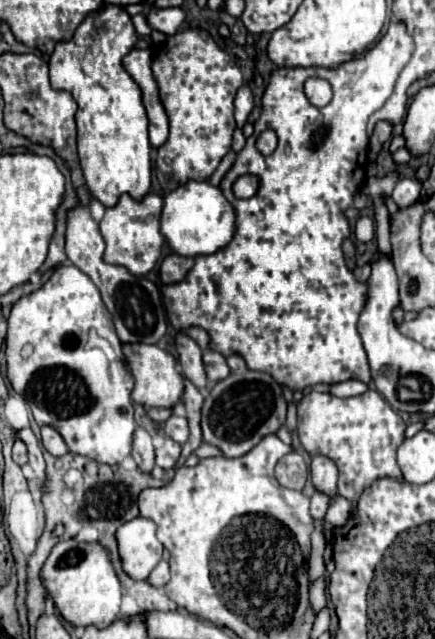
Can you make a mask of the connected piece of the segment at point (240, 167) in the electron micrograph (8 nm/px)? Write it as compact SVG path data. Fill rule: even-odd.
M391 22L387 34L373 48L335 70L297 66L271 72L261 98L261 118L255 122L255 132L247 138L243 150L237 152L233 166L219 184L237 214L237 230L229 246L209 256L197 256L195 266L183 282L163 286L163 304L175 330L179 330L181 324L205 328L211 336L211 350L225 356L241 354L251 370L267 372L291 390L305 390L321 382L337 384L351 378L365 384L371 380L363 342L357 332L359 314L367 302L367 282L357 280L345 266L341 244L351 236L345 210L353 206L353 196L361 184L357 176L365 174L365 154L369 146L367 120L387 102L399 72L409 64L411 54L413 38L403 24ZM309 76L323 78L331 84L333 100L327 106L317 108L307 100L303 82ZM267 128L277 132L279 144L273 154L263 156L255 142L259 132ZM243 174L259 178L257 194L247 200L239 200L231 192L233 182Z

